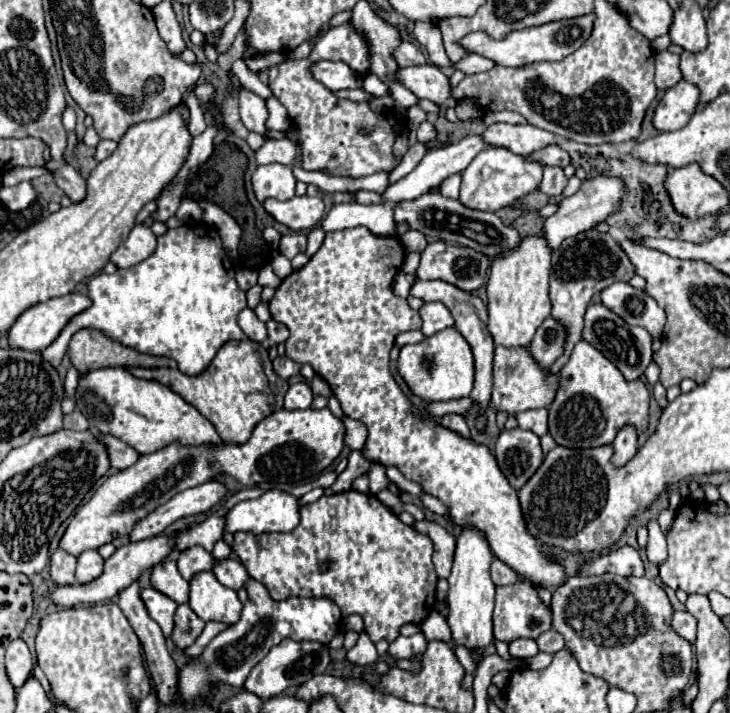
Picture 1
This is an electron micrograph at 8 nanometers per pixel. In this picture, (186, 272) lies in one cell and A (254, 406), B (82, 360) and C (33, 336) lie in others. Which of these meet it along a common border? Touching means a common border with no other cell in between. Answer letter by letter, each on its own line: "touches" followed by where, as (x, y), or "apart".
A: touches (211, 359)
B: touches (121, 344)
C: touches (69, 320)

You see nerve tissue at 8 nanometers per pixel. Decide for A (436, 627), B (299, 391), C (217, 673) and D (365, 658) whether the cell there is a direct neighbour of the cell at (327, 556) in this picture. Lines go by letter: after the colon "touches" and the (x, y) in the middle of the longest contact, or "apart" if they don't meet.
A: touches (426, 616)
B: apart
C: touches (297, 596)
D: touches (369, 637)

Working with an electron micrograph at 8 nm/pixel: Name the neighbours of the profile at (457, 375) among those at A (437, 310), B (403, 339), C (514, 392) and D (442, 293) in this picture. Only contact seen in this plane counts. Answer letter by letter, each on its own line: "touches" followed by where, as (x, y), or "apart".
A: touches (439, 331)
B: touches (414, 343)
C: apart
D: touches (472, 355)

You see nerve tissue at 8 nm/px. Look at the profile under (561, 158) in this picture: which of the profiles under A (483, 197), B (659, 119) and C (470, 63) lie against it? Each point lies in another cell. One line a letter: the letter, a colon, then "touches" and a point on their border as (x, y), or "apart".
A: touches (535, 162)
B: apart
C: apart

